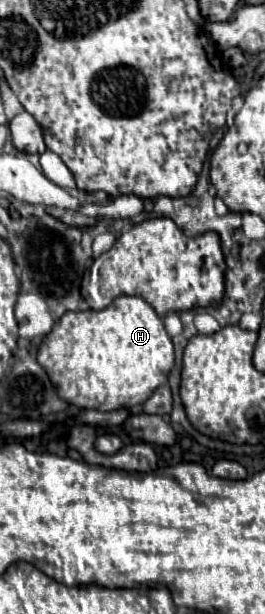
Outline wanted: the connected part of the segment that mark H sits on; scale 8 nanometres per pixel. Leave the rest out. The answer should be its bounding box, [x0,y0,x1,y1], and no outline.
[38,295,174,409]

